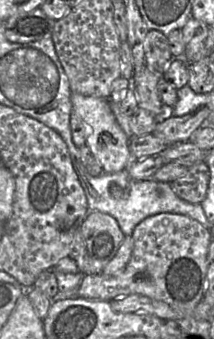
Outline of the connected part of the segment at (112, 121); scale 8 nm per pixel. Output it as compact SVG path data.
M71 92L72 110L79 116L85 126L86 144L94 158L102 167L103 173L117 173L124 170L131 161L129 138L118 124L111 110L108 99L85 96Z

